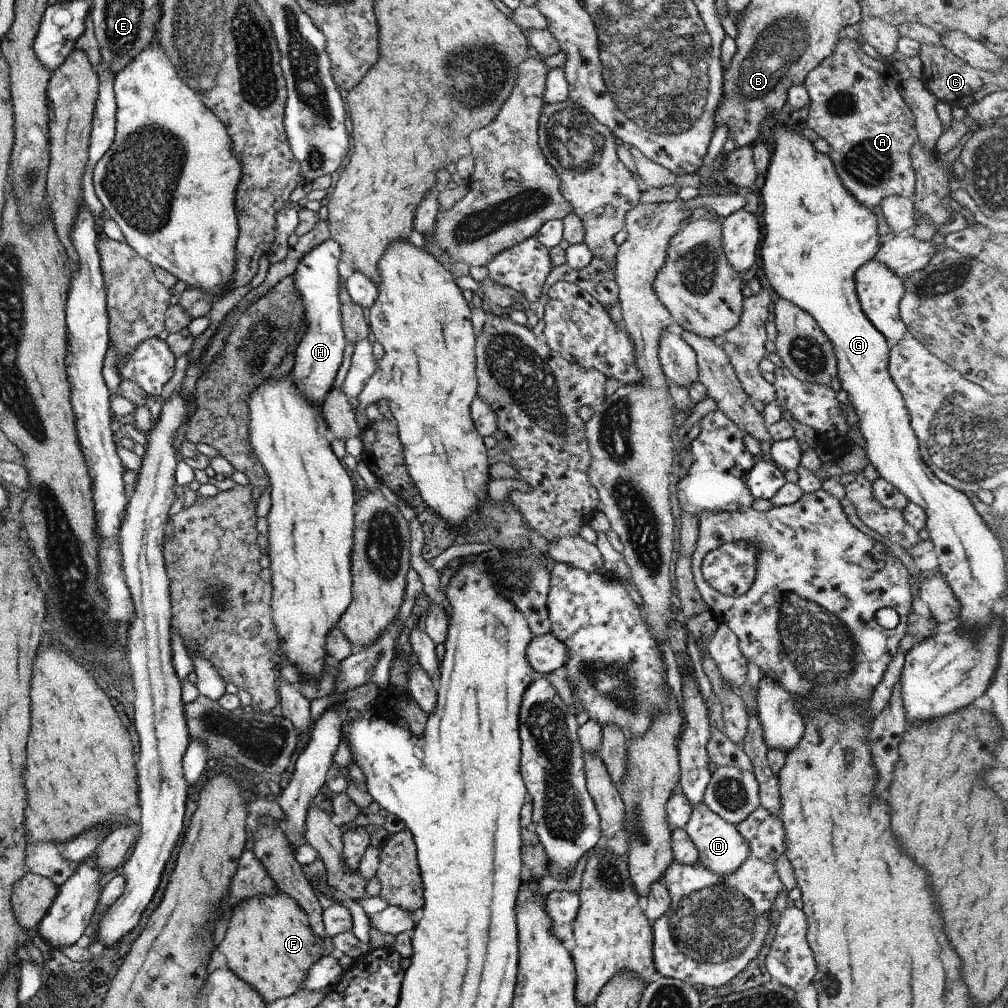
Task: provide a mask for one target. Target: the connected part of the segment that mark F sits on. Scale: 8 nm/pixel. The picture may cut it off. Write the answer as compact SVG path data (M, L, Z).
M283 891L257 895L240 903L230 915L223 939L215 947L225 956L227 968L270 1003L302 988L309 967L322 957L323 939L313 934L308 916Z

